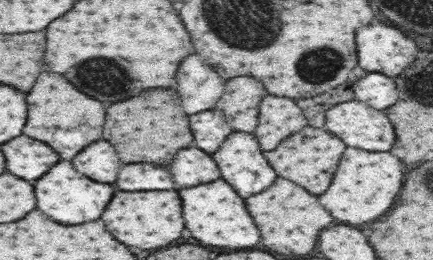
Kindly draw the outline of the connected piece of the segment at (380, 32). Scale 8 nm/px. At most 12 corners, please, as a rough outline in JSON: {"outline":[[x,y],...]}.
{"outline":[[391,26],[357,32],[359,66],[397,76],[415,42]]}

